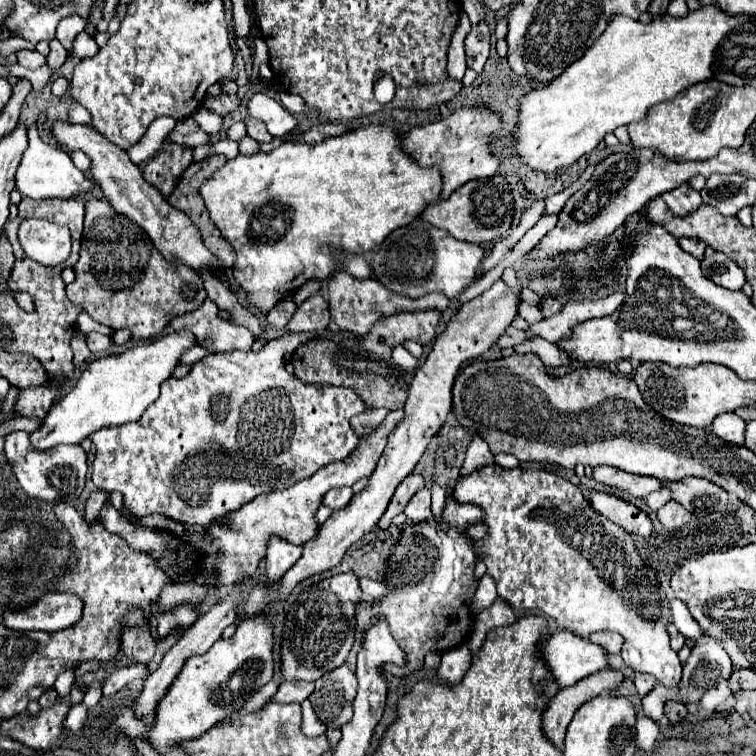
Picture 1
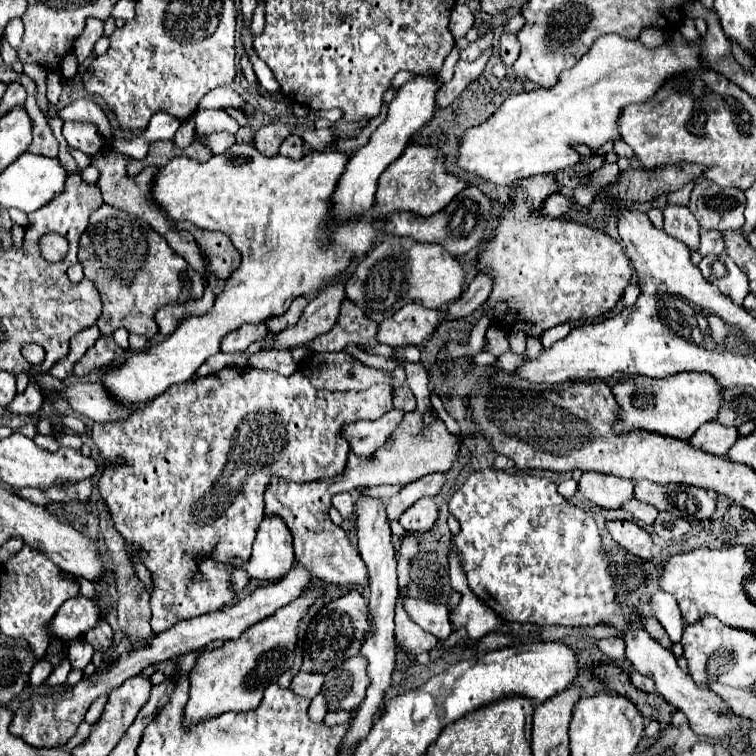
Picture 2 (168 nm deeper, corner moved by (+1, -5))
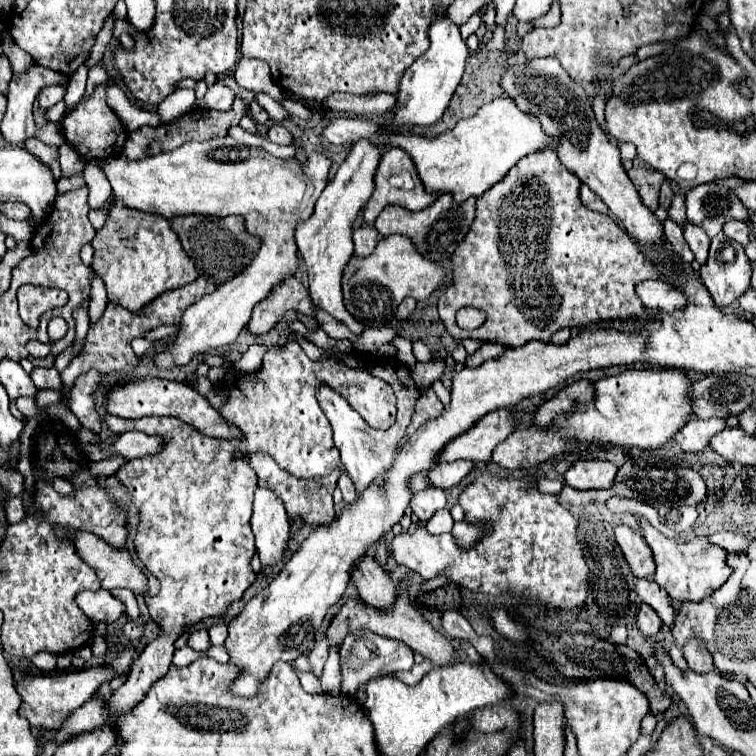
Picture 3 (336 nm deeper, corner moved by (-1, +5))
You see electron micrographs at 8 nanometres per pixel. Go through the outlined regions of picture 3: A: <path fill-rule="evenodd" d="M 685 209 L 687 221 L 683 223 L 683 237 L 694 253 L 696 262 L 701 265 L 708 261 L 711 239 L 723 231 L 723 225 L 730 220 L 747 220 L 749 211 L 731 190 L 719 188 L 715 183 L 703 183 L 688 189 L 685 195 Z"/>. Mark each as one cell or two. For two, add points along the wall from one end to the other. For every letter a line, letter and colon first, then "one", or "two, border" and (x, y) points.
A: two, border (686, 221), (696, 224), (711, 238)

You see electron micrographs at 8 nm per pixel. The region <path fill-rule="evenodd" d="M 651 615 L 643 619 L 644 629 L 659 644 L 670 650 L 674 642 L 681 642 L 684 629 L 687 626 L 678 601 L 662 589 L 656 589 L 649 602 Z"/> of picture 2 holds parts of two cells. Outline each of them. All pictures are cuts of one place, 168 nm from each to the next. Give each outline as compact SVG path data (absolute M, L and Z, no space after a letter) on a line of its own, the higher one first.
M656 589L649 602L649 612L662 624L672 643L681 642L687 623L682 619L678 601L669 592Z
M649 615L643 619L643 624L644 629L646 629L650 636L652 636L656 642L659 642L662 647L666 648L667 650L672 648L672 640L670 640L666 630L664 630L664 627L662 627L662 624L660 624L657 618Z

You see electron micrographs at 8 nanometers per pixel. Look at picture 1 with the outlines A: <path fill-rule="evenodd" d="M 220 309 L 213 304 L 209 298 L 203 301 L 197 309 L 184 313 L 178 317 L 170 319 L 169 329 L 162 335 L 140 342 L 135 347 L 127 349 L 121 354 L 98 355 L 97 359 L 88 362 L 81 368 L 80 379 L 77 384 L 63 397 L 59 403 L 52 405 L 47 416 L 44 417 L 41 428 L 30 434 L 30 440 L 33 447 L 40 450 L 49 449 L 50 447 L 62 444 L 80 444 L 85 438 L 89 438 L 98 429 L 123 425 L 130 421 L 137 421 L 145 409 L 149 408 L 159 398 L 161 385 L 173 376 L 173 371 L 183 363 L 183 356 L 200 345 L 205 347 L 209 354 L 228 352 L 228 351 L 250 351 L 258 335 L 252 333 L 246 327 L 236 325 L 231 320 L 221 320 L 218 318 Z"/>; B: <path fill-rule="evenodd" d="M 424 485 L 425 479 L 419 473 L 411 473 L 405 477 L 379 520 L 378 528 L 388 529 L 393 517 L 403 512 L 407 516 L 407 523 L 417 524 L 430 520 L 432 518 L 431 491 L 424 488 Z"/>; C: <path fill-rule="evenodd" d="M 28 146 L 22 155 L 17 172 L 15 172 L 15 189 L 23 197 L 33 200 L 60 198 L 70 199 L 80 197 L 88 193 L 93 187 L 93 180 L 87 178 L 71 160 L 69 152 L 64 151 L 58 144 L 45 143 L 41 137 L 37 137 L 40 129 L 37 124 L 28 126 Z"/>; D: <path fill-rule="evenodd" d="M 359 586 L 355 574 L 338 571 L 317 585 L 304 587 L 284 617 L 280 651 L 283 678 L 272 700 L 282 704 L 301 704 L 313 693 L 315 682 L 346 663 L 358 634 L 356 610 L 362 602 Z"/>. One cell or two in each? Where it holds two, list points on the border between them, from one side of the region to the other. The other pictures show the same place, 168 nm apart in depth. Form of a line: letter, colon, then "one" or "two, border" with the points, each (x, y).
A: two, border (170, 330), (188, 329), (195, 335), (199, 344)
B: two, border (424, 488), (421, 488), (408, 501), (404, 511)
C: one
D: two, border (282, 680), (310, 680), (314, 682)

